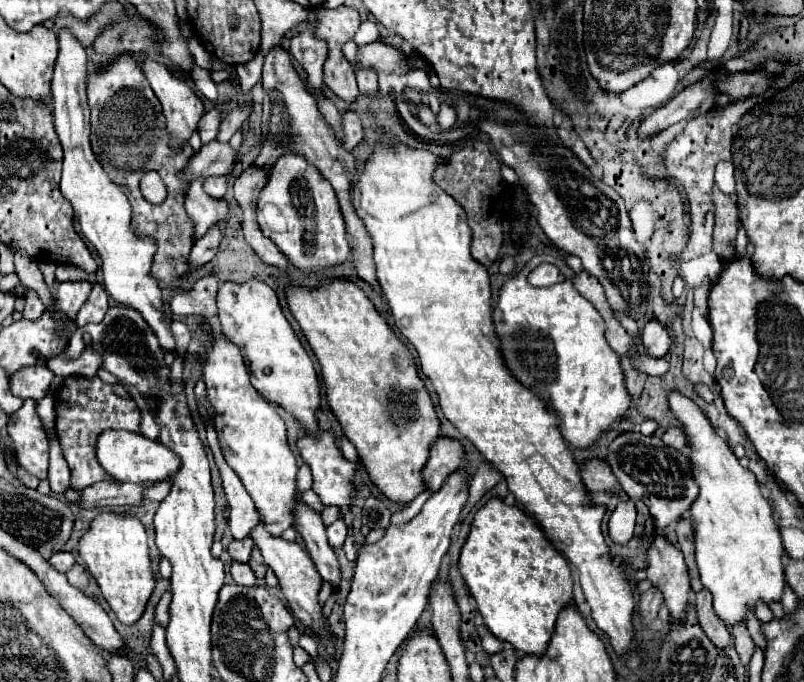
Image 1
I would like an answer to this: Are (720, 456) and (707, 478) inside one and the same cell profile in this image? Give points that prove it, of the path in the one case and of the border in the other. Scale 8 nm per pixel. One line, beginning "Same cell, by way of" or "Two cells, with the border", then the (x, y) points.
Same cell, by way of (703, 474)

